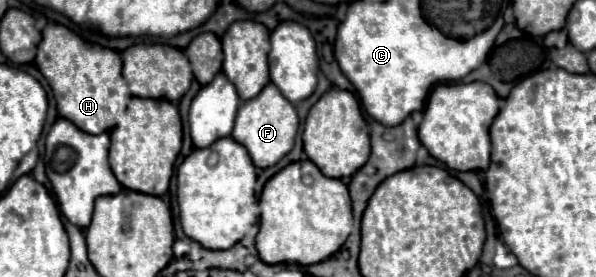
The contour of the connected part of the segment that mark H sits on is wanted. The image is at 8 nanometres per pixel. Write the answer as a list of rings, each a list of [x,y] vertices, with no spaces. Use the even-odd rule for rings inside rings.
[[[48,23],[44,27],[34,62],[52,87],[60,117],[90,135],[106,133],[120,123],[126,115],[126,105],[134,97],[122,77],[122,53],[120,56],[112,49],[90,45],[62,25]]]

